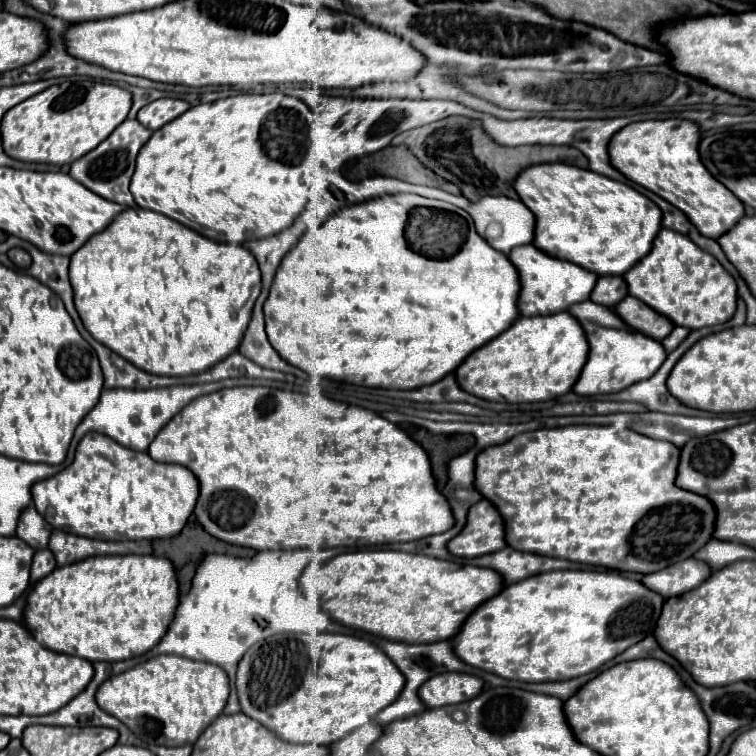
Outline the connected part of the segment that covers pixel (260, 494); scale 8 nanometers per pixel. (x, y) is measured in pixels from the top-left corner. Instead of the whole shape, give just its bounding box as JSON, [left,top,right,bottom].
[148,387,454,549]

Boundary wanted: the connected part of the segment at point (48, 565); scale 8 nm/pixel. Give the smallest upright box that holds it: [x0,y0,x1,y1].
[30,549,56,583]

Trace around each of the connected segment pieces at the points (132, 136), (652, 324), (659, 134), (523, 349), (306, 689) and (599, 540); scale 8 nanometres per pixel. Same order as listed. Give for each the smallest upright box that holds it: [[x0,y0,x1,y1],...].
[[70,119,152,207],[614,295,674,341],[608,121,744,239],[456,311,588,403],[236,633,404,745],[474,425,716,575]]

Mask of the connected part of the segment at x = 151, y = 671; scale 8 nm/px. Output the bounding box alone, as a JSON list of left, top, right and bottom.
[96,655,230,745]

